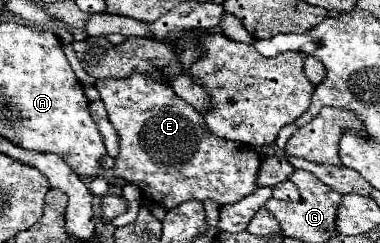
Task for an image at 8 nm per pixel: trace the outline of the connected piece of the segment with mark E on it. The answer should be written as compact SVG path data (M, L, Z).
M133 73L123 81L97 81L95 87L119 135L119 155L115 157L113 175L135 183L147 203L173 209L191 199L201 203L213 199L217 205L229 205L259 189L257 175L263 155L249 145L213 137L203 115L177 97L169 85Z

